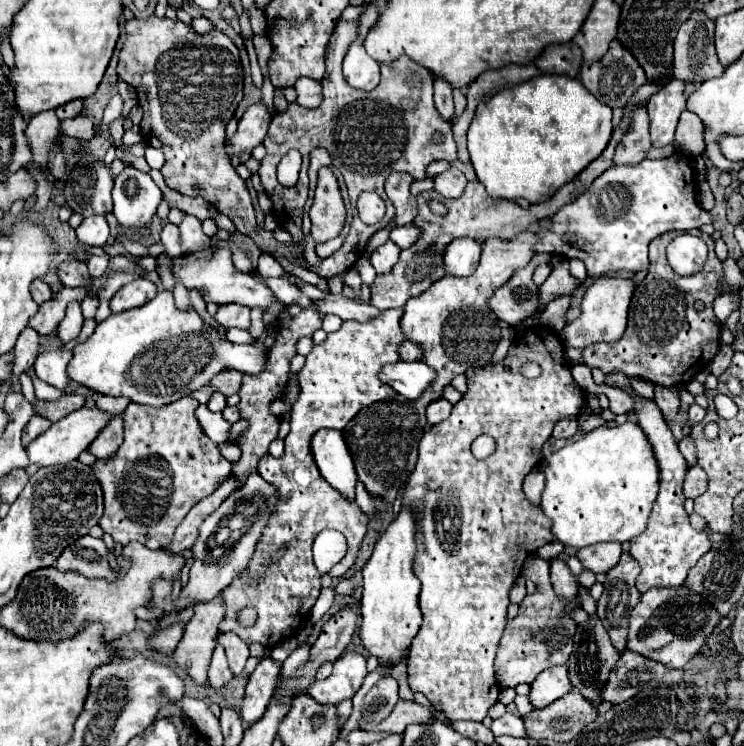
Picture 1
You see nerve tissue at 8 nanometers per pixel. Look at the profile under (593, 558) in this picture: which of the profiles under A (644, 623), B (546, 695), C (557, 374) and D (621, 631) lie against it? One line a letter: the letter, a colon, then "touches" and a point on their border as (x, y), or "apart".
A: apart
B: apart
C: apart
D: touches (616, 563)

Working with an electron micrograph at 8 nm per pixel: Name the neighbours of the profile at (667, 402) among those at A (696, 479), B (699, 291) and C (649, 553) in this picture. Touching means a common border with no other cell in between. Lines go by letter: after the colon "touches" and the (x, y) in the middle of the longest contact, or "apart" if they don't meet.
A: apart
B: touches (667, 386)
C: touches (660, 410)

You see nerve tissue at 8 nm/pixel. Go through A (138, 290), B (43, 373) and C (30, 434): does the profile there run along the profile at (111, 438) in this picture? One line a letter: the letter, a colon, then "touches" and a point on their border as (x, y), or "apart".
A: apart
B: apart
C: apart

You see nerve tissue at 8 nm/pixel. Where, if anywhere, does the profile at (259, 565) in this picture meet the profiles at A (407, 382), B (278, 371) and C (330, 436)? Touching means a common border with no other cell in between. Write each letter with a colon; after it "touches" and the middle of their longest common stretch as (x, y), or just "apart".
A: touches (383, 381)
B: touches (259, 461)
C: touches (319, 469)

